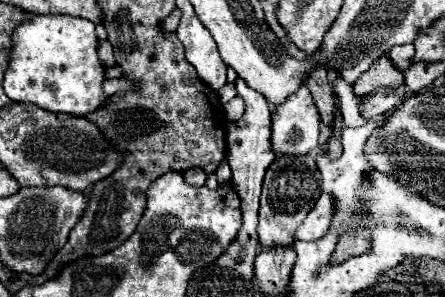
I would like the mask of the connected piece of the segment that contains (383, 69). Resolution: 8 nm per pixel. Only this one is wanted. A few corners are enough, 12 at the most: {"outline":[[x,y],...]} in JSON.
{"outline":[[384,53],[356,83],[358,97],[376,87],[402,85],[402,71]]}

